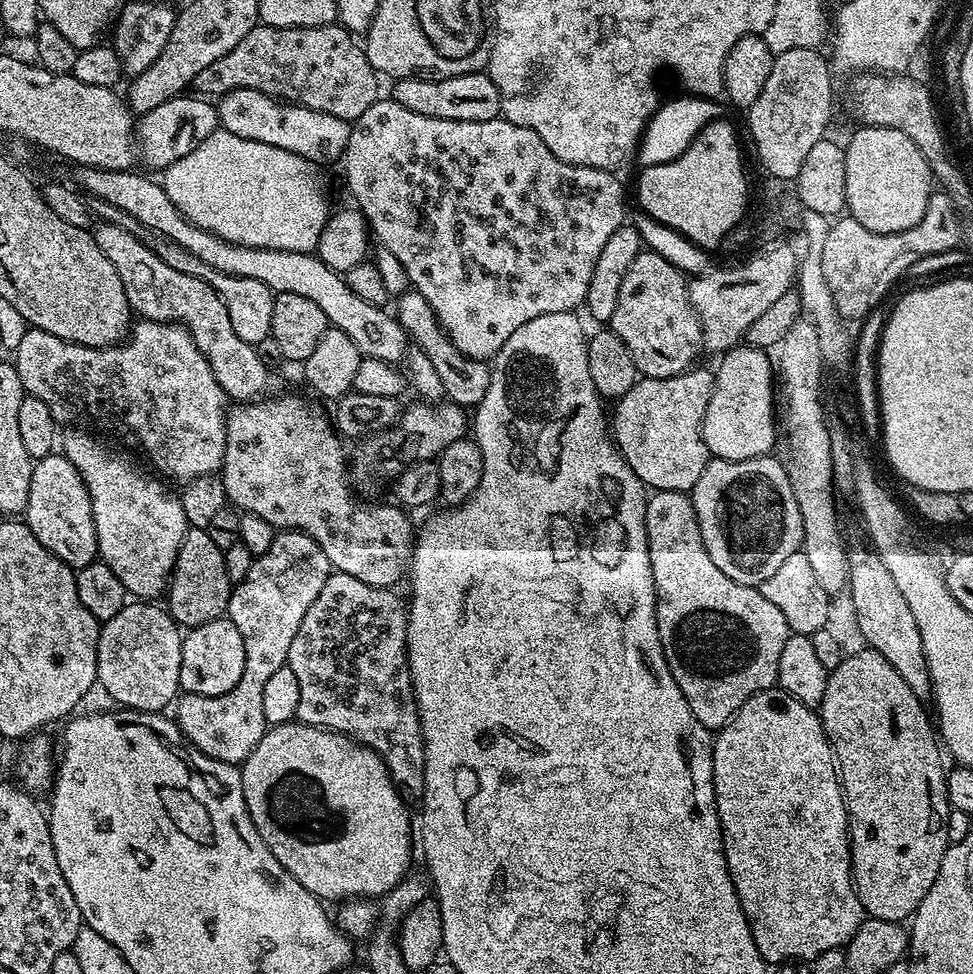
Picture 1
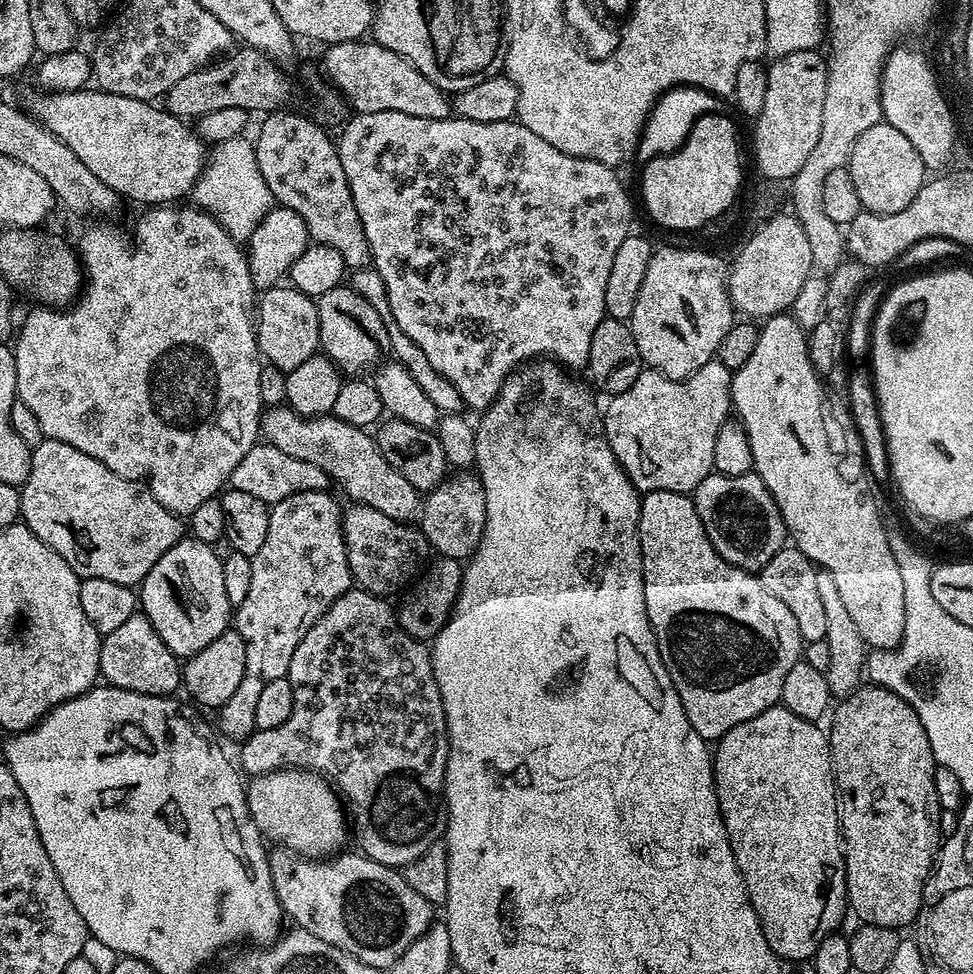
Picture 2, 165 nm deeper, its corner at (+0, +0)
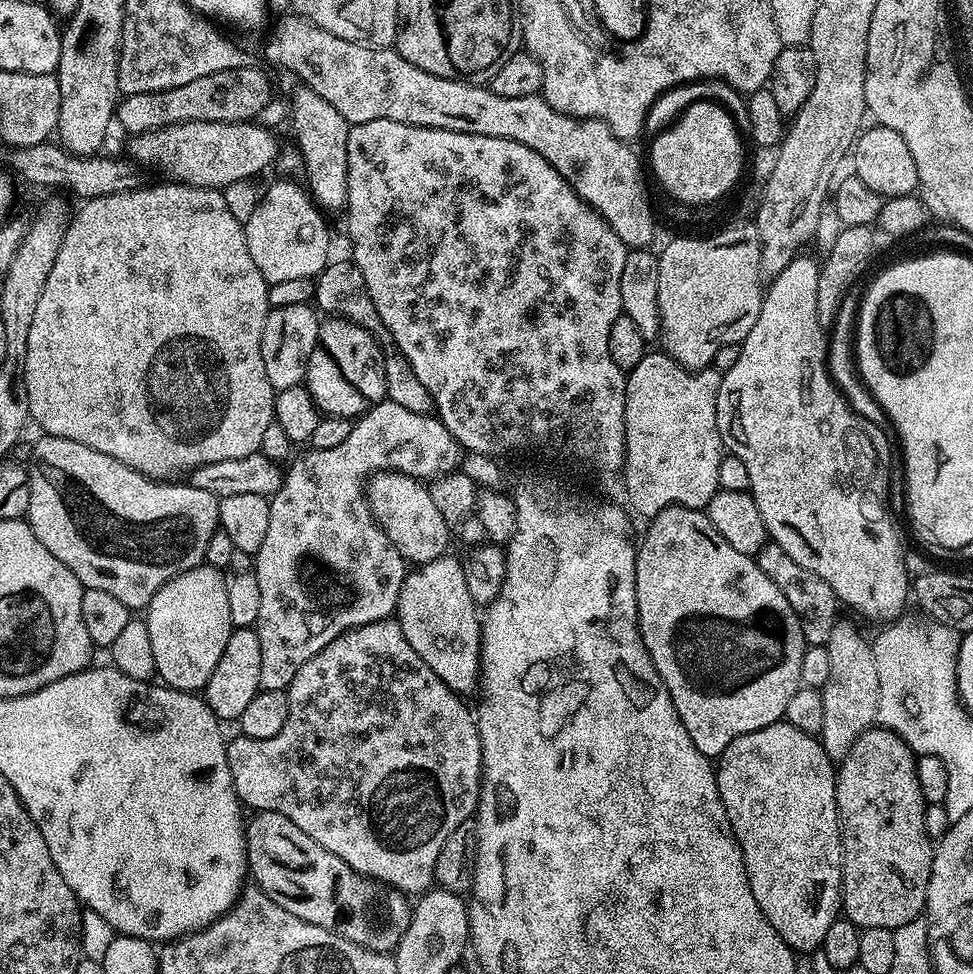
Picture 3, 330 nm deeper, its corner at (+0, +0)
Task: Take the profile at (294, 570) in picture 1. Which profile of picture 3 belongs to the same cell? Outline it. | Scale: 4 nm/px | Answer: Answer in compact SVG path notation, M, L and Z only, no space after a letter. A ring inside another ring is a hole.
M386 398L381 404L375 404L369 412L364 413L353 423L349 436L339 446L330 446L330 450L312 448L308 450L305 456L298 457L289 468L286 468L282 486L270 498L270 526L266 530L266 539L263 540L262 546L254 557L254 571L258 578L258 586L262 590L262 606L258 610L258 618L254 625L258 634L258 642L262 642L261 689L287 689L288 684L294 678L294 674L298 674L298 670L302 670L302 666L306 666L306 662L310 662L310 658L314 658L316 654L326 650L326 646L330 646L330 642L334 642L334 638L338 638L343 632L349 632L358 626L387 620L395 613L396 606L400 602L402 582L406 575L406 561L404 557L398 554L398 550L392 545L390 538L386 538L384 531L377 526L376 519L372 516L371 510L368 509L366 481L369 479L370 473L400 472L403 476L413 476L421 482L431 482L437 477L444 477L448 473L456 472L461 459L462 449L460 445L456 443L450 430L446 430L446 426L439 418L435 415L414 414L414 410L405 410L403 406L398 406L398 402Z

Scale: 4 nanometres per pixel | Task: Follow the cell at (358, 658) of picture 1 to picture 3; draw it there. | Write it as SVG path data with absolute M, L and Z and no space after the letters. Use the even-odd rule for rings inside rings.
M395 619L379 620L378 622L370 622L366 626L358 626L349 632L343 632L338 638L334 638L334 642L330 642L330 646L326 646L326 650L322 650L310 658L310 662L306 662L306 666L302 666L302 670L298 670L298 674L294 674L294 678L288 684L286 689L288 693L288 705L290 706L290 714L283 724L282 730L278 730L278 734L274 734L274 738L266 738L265 740L255 740L249 736L233 735L232 740L227 741L228 745L228 765L230 766L230 778L234 782L234 790L236 797L240 800L241 805L245 809L252 808L256 812L277 812L286 818L290 818L290 822L294 822L294 826L298 826L298 830L302 830L302 834L310 834L310 838L314 838L314 842L318 842L318 846L326 846L326 850L330 850L330 854L338 854L338 858L342 858L342 862L346 862L346 866L350 866L356 872L361 872L363 876L369 876L371 880L379 880L381 884L387 884L389 888L394 888L398 892L405 894L423 894L433 887L434 884L434 866L438 862L438 853L442 851L442 846L446 846L446 838L450 838L450 834L454 834L454 830L458 830L458 826L462 826L462 822L473 819L476 814L476 805L480 802L480 780L484 777L484 763L482 762L482 746L480 745L480 732L476 728L473 709L468 709L463 704L461 697L457 693L452 692L448 688L446 682L442 682L438 678L438 674L434 674L434 670L430 670L430 666L426 666L426 662L422 662L422 658L418 658L418 654L414 654L410 642L406 642L406 634L402 634L400 625Z

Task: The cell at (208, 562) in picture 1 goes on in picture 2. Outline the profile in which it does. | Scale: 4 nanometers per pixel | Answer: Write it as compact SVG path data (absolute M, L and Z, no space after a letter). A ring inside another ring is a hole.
M185 535L154 562L150 574L138 585L138 604L143 615L148 617L154 630L158 630L158 638L162 638L178 658L206 650L206 646L229 631L233 623L234 605L226 598L222 556L216 551L213 545Z

